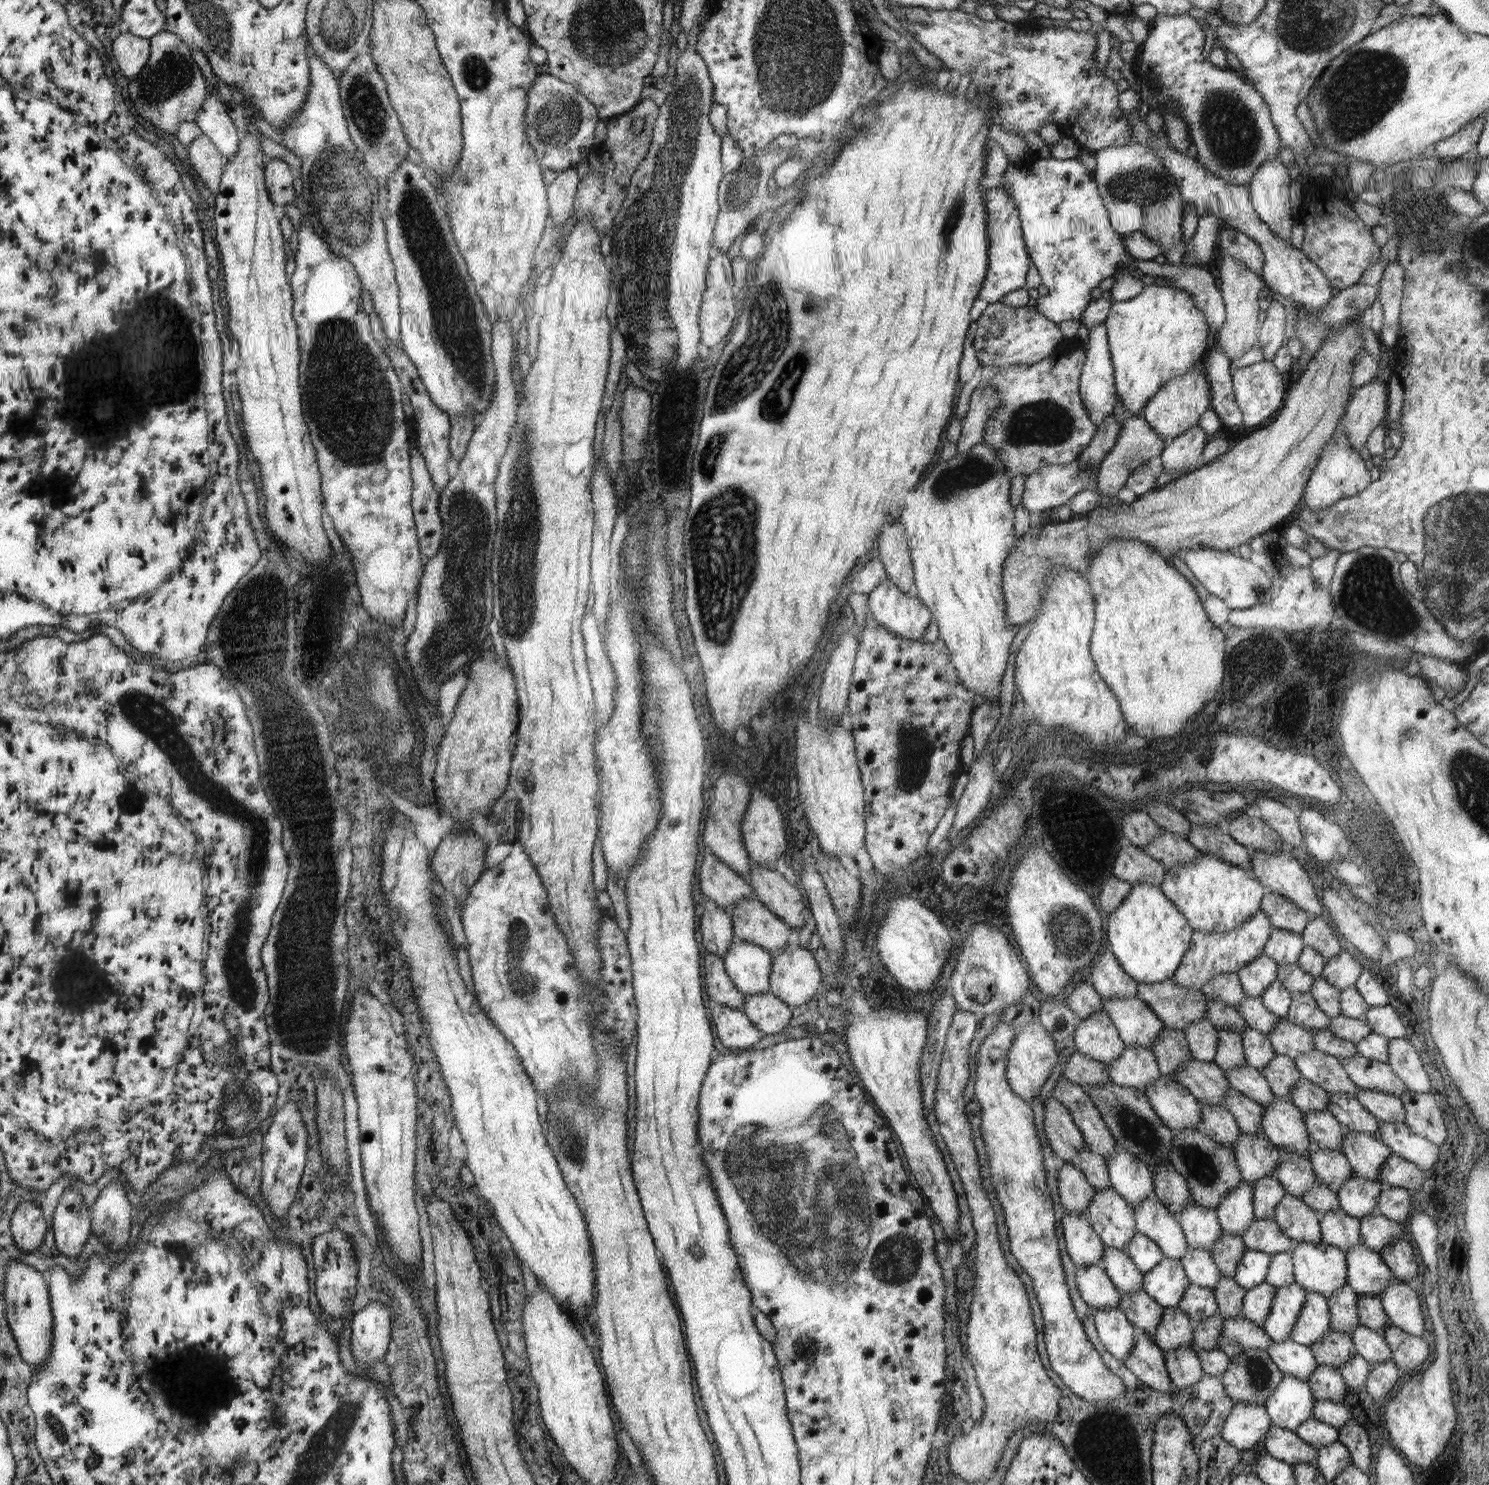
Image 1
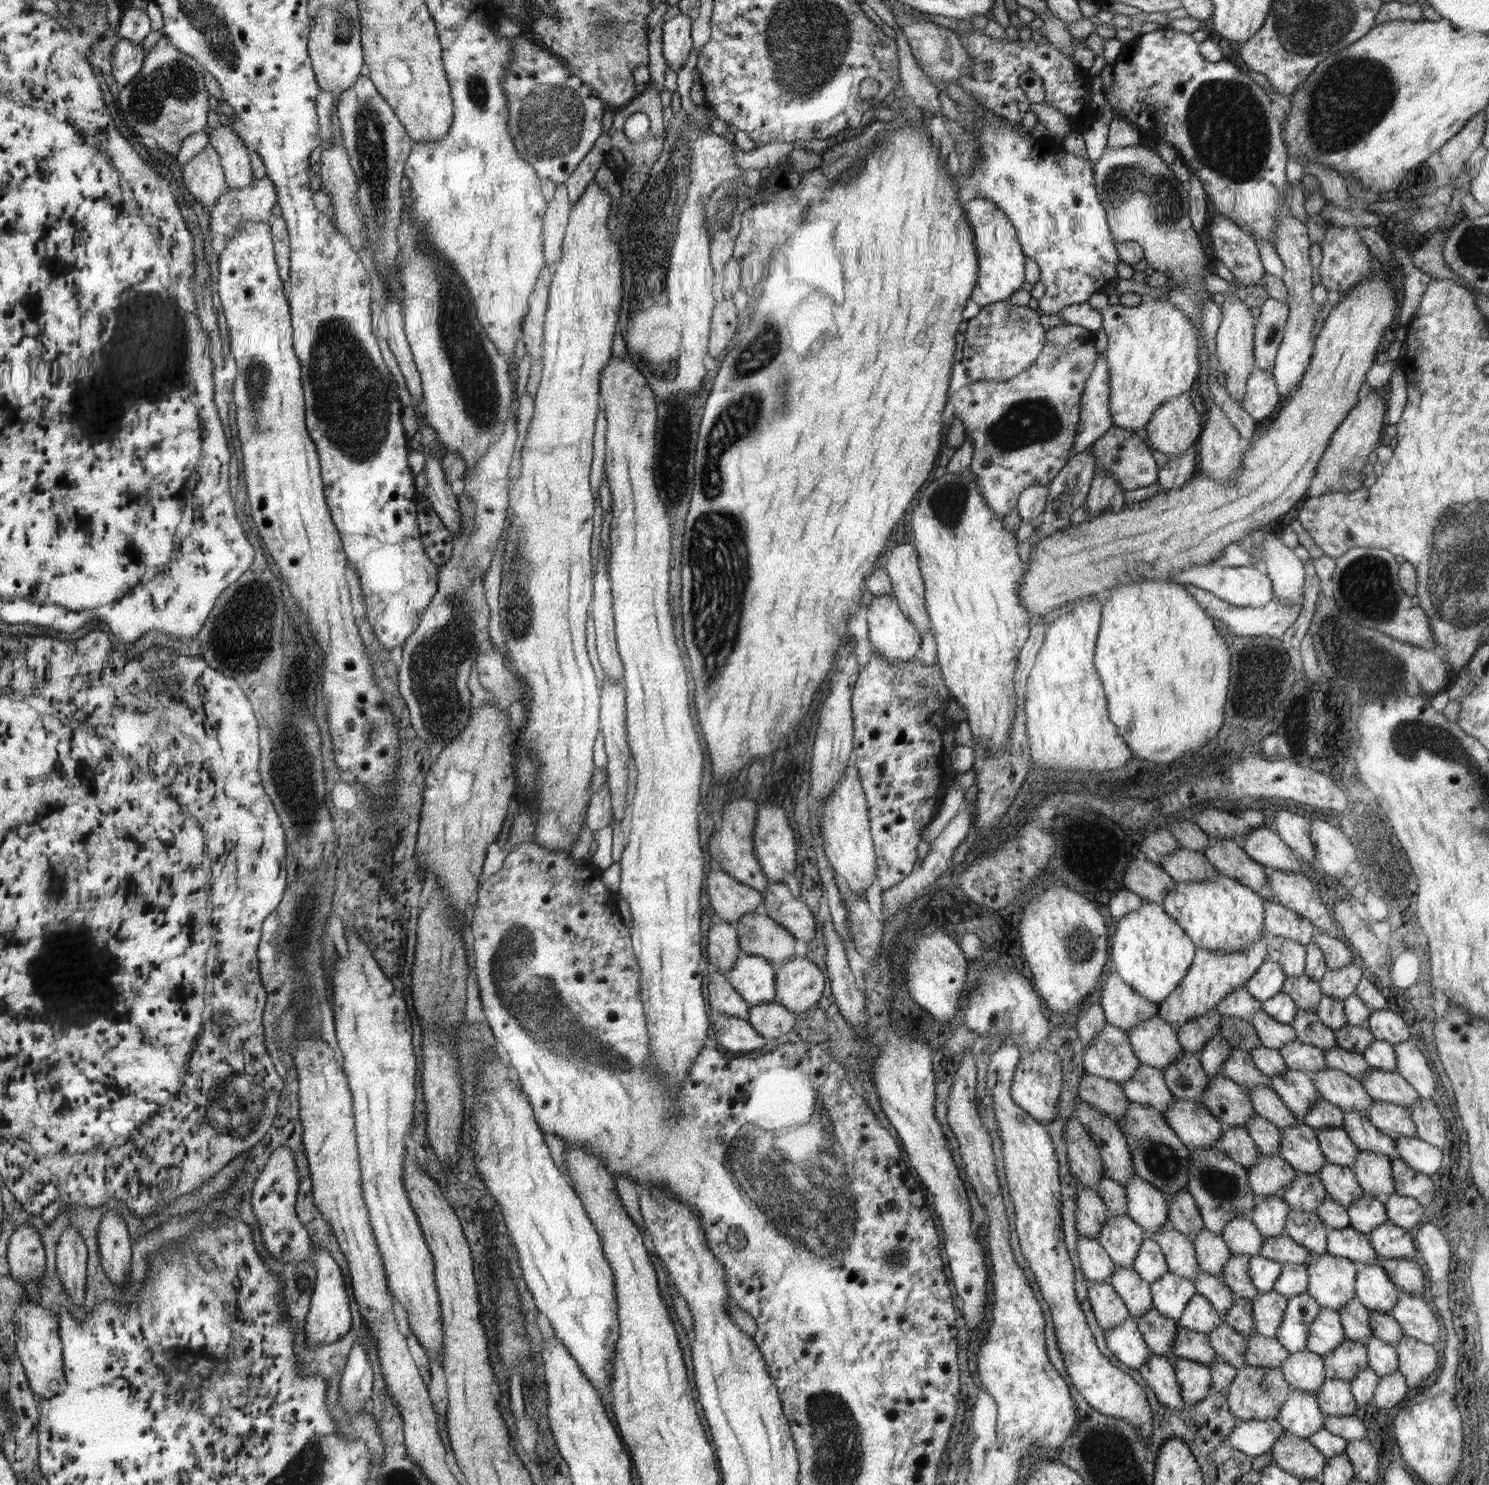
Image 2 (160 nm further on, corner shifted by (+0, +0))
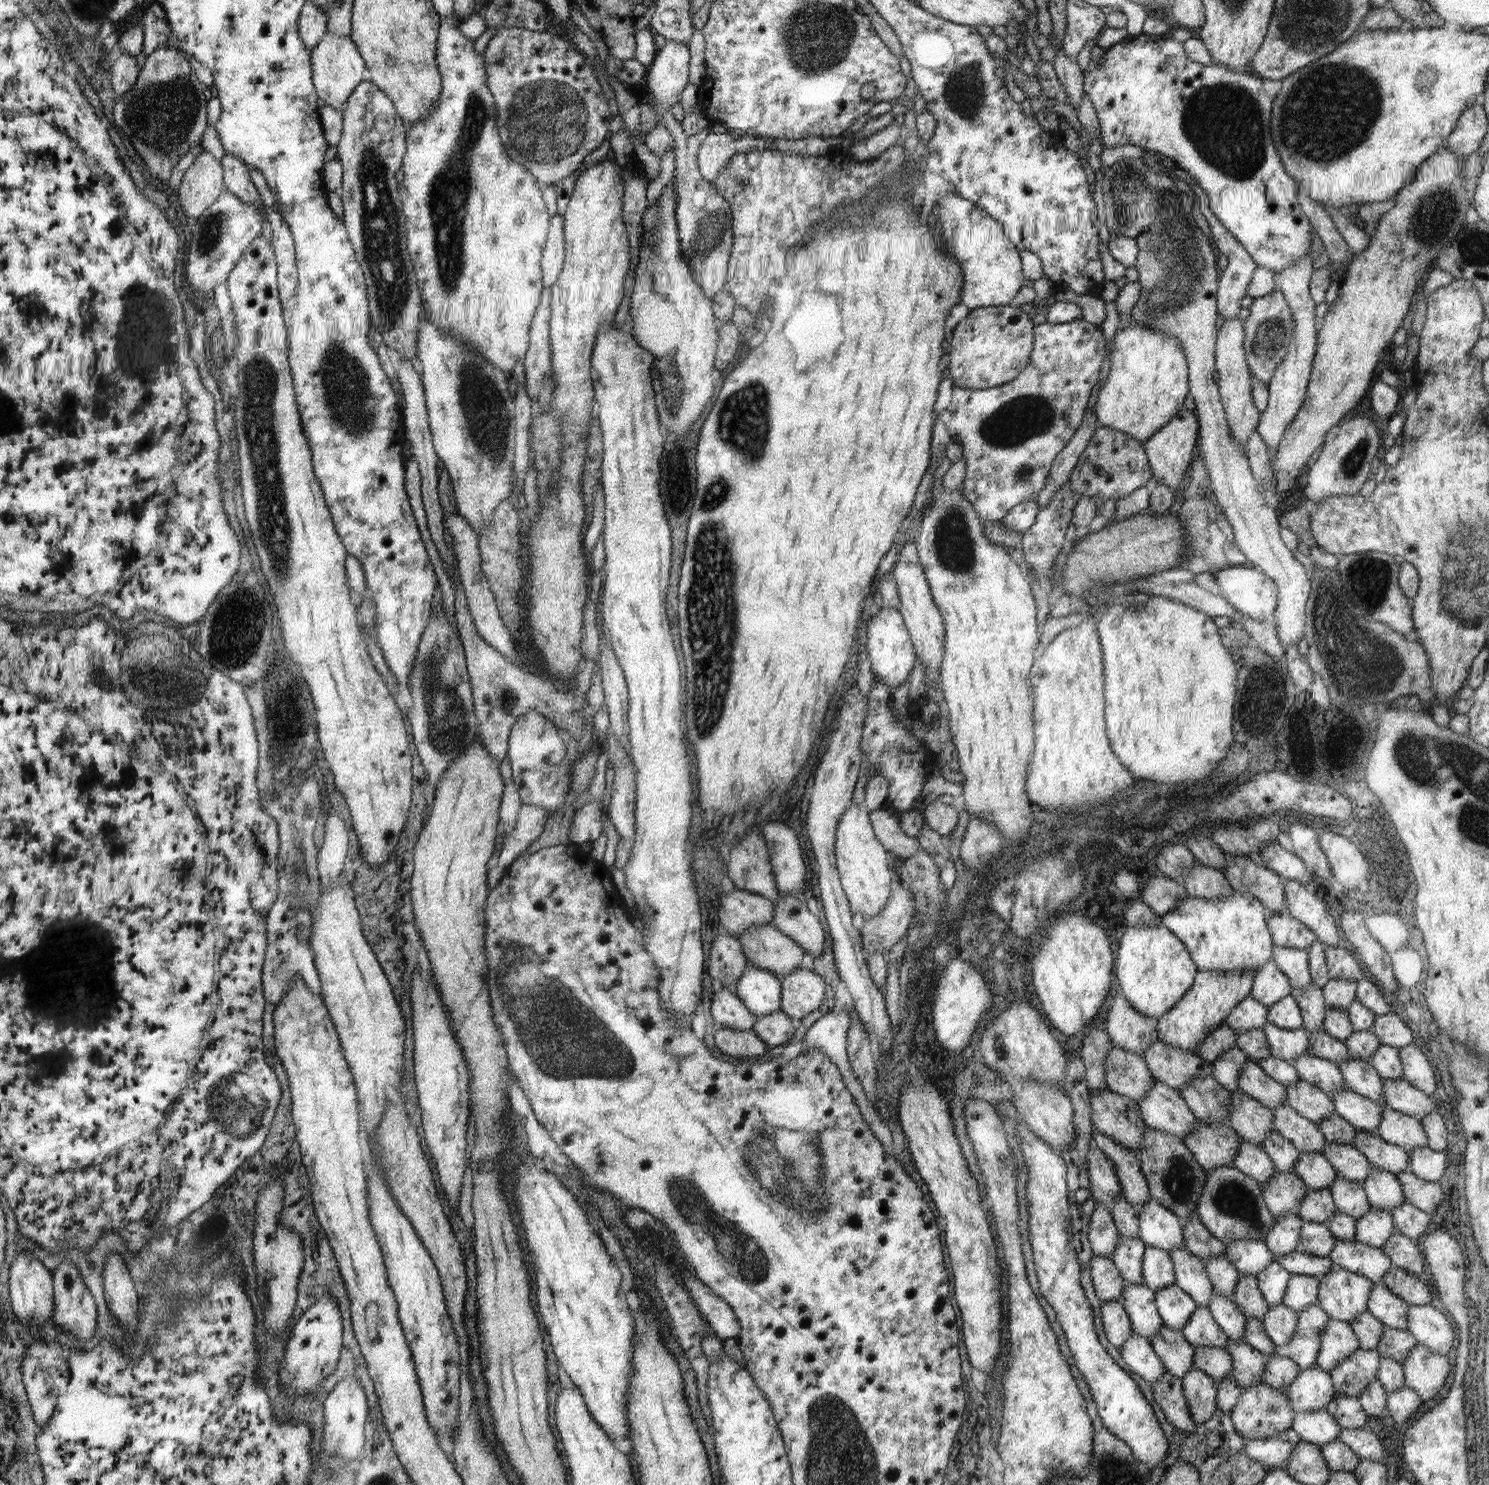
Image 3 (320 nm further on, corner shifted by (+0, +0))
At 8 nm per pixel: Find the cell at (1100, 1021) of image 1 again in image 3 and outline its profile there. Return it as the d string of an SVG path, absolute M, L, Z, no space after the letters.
M1111 1047L1105 1058L1107 1089L1139 1103L1155 1082L1140 1054Z

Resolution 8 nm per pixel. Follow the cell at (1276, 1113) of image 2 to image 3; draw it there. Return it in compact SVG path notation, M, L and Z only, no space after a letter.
M1290 1105L1272 1110L1275 1131L1287 1138L1300 1152L1320 1152L1327 1143L1317 1124L1300 1116Z

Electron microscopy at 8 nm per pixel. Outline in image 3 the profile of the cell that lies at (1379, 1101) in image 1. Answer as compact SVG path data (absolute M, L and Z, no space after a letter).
M1386 1105L1383 1107L1377 1135L1388 1144L1403 1147L1406 1152L1427 1146L1428 1142L1421 1119L1402 1114Z

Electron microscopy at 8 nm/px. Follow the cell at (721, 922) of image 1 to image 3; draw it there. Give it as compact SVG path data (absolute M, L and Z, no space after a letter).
M722 931L714 938L709 954L708 974L720 980L724 987L733 989L748 966L740 942L731 933Z

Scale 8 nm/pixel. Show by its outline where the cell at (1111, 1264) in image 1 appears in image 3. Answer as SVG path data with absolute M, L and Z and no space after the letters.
M1124 1282L1122 1304L1128 1313L1133 1332L1144 1338L1154 1338L1163 1327L1155 1300L1155 1291L1143 1284Z

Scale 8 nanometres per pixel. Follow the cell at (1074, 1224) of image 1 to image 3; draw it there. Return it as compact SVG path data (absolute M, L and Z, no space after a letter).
M1094 1254L1090 1261L1091 1279L1101 1301L1118 1300L1124 1290L1124 1280L1110 1257Z

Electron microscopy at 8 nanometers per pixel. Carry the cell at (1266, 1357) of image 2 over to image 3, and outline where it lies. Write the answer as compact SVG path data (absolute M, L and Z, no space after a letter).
M1278 1351L1275 1354L1266 1354L1262 1381L1273 1389L1287 1393L1290 1384L1298 1377L1299 1370L1298 1364L1286 1356L1280 1356Z

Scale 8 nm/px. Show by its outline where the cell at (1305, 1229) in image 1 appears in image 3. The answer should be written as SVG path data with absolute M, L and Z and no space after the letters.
M1303 1220L1297 1250L1317 1257L1328 1257L1336 1241L1327 1224Z

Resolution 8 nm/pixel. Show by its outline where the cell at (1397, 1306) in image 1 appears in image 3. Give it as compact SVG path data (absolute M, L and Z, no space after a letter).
M1434 1304L1426 1306L1412 1306L1408 1309L1408 1332L1434 1354L1447 1356L1454 1348L1456 1332L1450 1320L1436 1309Z

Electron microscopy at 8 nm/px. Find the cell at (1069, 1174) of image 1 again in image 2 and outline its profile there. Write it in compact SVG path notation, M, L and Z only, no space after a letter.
M1080 1185L1076 1199L1076 1228L1078 1234L1098 1239L1102 1227L1111 1216L1100 1195L1089 1187Z

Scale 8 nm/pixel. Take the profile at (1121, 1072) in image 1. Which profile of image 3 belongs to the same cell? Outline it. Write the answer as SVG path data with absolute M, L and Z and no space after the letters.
M1155 1078L1153 1081L1150 1092L1139 1102L1142 1120L1147 1128L1165 1130L1184 1141L1195 1130L1197 1118L1179 1091Z

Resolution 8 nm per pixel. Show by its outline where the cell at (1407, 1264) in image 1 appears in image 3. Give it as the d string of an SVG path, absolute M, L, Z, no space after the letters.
M1393 1266L1383 1276L1382 1281L1392 1294L1409 1305L1426 1306L1427 1304L1435 1304L1430 1284L1427 1281L1420 1280L1420 1276L1416 1277L1401 1268Z

